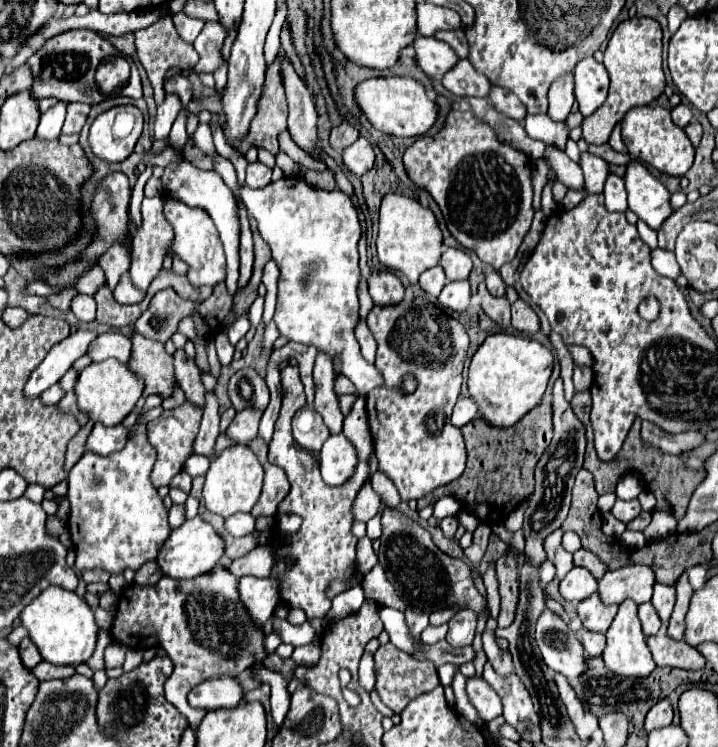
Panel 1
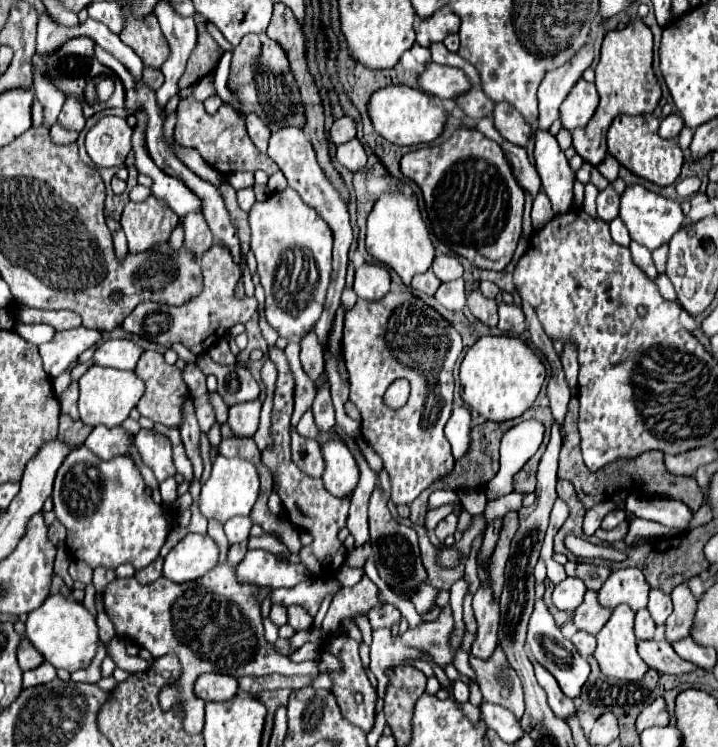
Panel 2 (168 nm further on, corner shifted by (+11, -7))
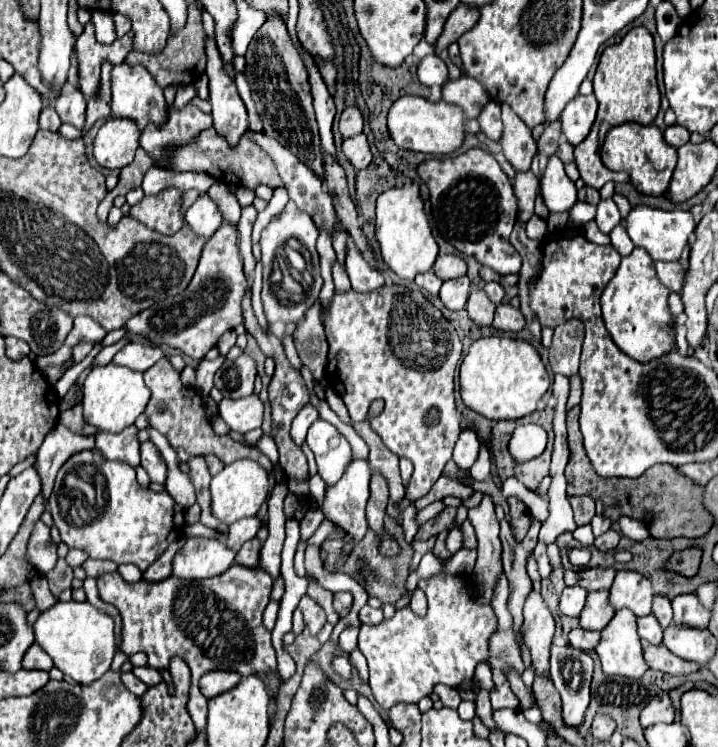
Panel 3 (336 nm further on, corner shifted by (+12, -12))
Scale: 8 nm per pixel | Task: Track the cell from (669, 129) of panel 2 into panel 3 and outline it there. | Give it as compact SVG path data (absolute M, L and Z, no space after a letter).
M678 124L668 126L666 132L664 132L664 140L666 140L672 148L680 148L682 144L688 142L688 138L690 138L690 132L688 132L684 126L678 126Z

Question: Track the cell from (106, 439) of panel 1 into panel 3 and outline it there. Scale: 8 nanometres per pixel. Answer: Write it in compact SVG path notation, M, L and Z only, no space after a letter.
M134 426L124 428L118 434L112 432L98 432L96 434L96 450L102 452L108 460L120 460L132 468L140 466L140 444L136 438L138 430Z

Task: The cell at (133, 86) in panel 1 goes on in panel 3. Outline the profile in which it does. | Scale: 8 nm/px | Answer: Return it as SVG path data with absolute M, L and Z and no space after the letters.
M88 22L84 32L80 34L80 40L76 42L76 58L78 58L78 70L80 70L80 78L78 78L80 92L88 100L92 96L96 96L96 88L100 88L102 64L104 62L122 64L130 50L132 50L132 32L118 38L110 46L102 46L94 38L94 26Z

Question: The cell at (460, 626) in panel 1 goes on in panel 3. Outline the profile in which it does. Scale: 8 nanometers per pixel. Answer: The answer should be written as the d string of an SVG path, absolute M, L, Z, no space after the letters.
M478 690L478 698L476 698L476 714L482 718L482 722L494 730L494 720L492 720L492 706L490 706L490 698L488 698L488 690Z

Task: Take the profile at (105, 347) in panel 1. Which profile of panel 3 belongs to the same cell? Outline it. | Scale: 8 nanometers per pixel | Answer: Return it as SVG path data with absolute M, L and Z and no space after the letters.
M130 342L112 358L112 364L128 366L128 368L132 368L136 372L144 372L146 368L156 364L162 356L164 354L162 354L160 348L150 348L150 346L144 346L144 344Z

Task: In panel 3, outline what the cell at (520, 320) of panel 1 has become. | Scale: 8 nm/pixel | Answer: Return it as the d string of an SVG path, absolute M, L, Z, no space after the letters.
M500 304L496 308L496 314L494 314L494 328L496 330L502 330L502 332L520 332L524 328L524 316L518 308L510 306L510 304Z

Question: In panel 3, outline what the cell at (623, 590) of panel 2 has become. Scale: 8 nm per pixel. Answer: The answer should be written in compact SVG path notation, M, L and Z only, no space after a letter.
M622 570L616 574L610 588L610 606L614 610L628 608L636 616L648 616L652 604L652 584L638 572Z

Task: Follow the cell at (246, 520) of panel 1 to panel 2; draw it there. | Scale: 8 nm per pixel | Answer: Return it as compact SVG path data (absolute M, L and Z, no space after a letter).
M233 517L225 523L225 533L229 543L241 543L249 537L249 529L251 529L253 521L249 517Z

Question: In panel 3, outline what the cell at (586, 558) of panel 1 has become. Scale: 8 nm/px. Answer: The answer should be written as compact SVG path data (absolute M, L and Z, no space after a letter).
M582 568L578 572L572 572L572 570L566 570L564 572L564 578L566 578L566 586L582 586L586 588L588 592L592 590L608 590L612 586L612 580L614 580L614 574L616 570L612 568Z

